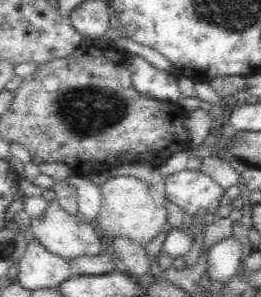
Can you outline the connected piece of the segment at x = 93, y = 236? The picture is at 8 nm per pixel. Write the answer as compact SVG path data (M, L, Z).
M57 198L48 202L48 206L42 216L30 216L29 221L26 223L26 228L38 243L43 244L48 253L56 254L66 260L78 259L84 256L98 256L98 254L102 253L104 241L100 239L92 225L81 225L74 216L68 215L60 207Z

